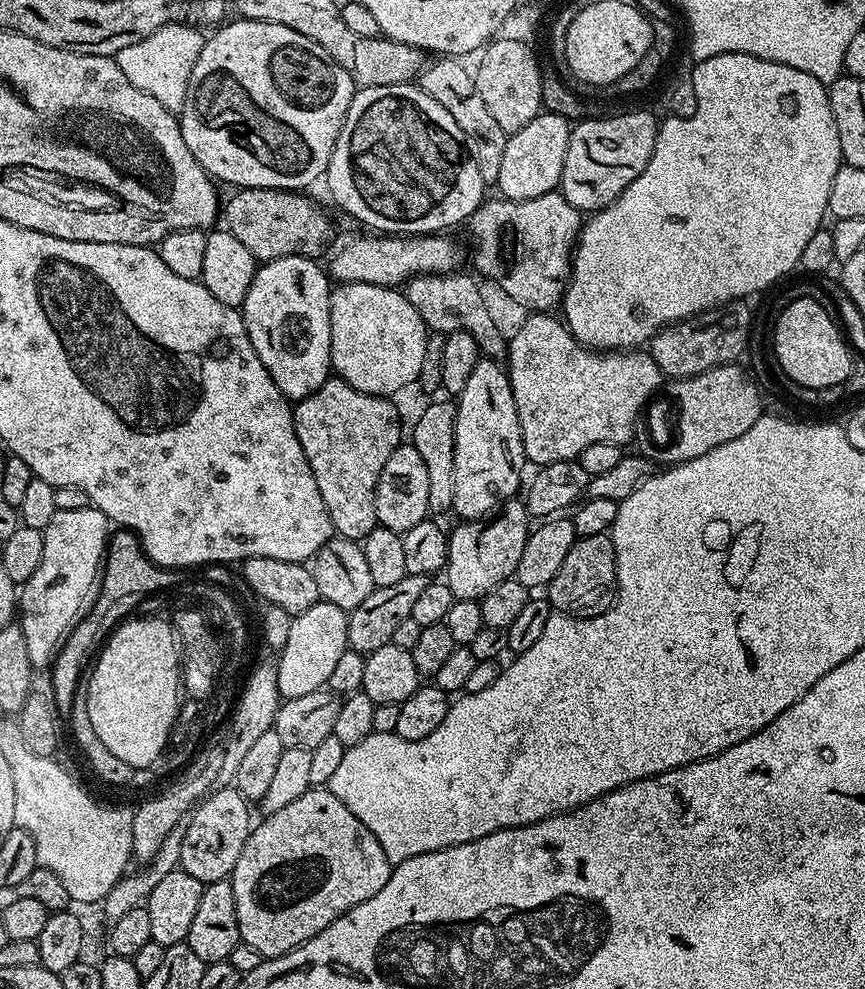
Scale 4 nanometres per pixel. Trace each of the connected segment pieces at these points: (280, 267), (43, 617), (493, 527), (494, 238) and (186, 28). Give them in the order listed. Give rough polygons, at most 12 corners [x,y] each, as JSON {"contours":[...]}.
{"contours":[[[261,263],[242,305],[289,402],[333,375],[330,276]],[[62,510],[18,608],[47,669],[96,601],[110,521]],[[513,498],[448,532],[442,576],[480,601],[515,577],[530,531]],[[559,191],[485,199],[470,260],[510,299],[551,313],[582,213]],[[162,26],[114,57],[138,90],[177,114],[206,39]]]}

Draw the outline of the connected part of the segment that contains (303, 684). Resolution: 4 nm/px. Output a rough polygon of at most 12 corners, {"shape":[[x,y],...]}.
{"shape":[[325,600],[292,618],[275,661],[284,700],[327,685],[348,612]]}

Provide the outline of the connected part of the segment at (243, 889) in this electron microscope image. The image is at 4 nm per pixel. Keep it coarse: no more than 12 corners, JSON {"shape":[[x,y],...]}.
{"shape":[[327,787],[249,831],[241,941],[281,956],[394,866]]}

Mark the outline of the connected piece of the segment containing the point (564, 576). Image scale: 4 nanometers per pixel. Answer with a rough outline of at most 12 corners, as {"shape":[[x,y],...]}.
{"shape":[[608,534],[570,546],[546,599],[566,616],[597,616],[616,599]]}

